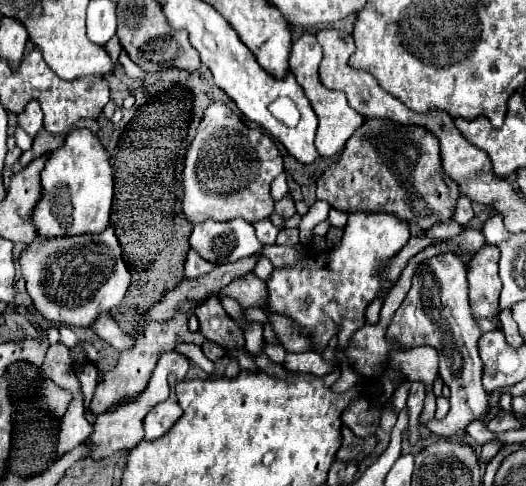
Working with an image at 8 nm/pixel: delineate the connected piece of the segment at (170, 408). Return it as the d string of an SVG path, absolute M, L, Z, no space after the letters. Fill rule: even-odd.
M171 376L169 378L169 398L157 406L153 406L149 410L149 414L145 416L143 424L145 424L145 440L157 440L161 438L163 434L169 432L169 428L181 418L181 406L177 404L177 398L175 398L175 378Z

